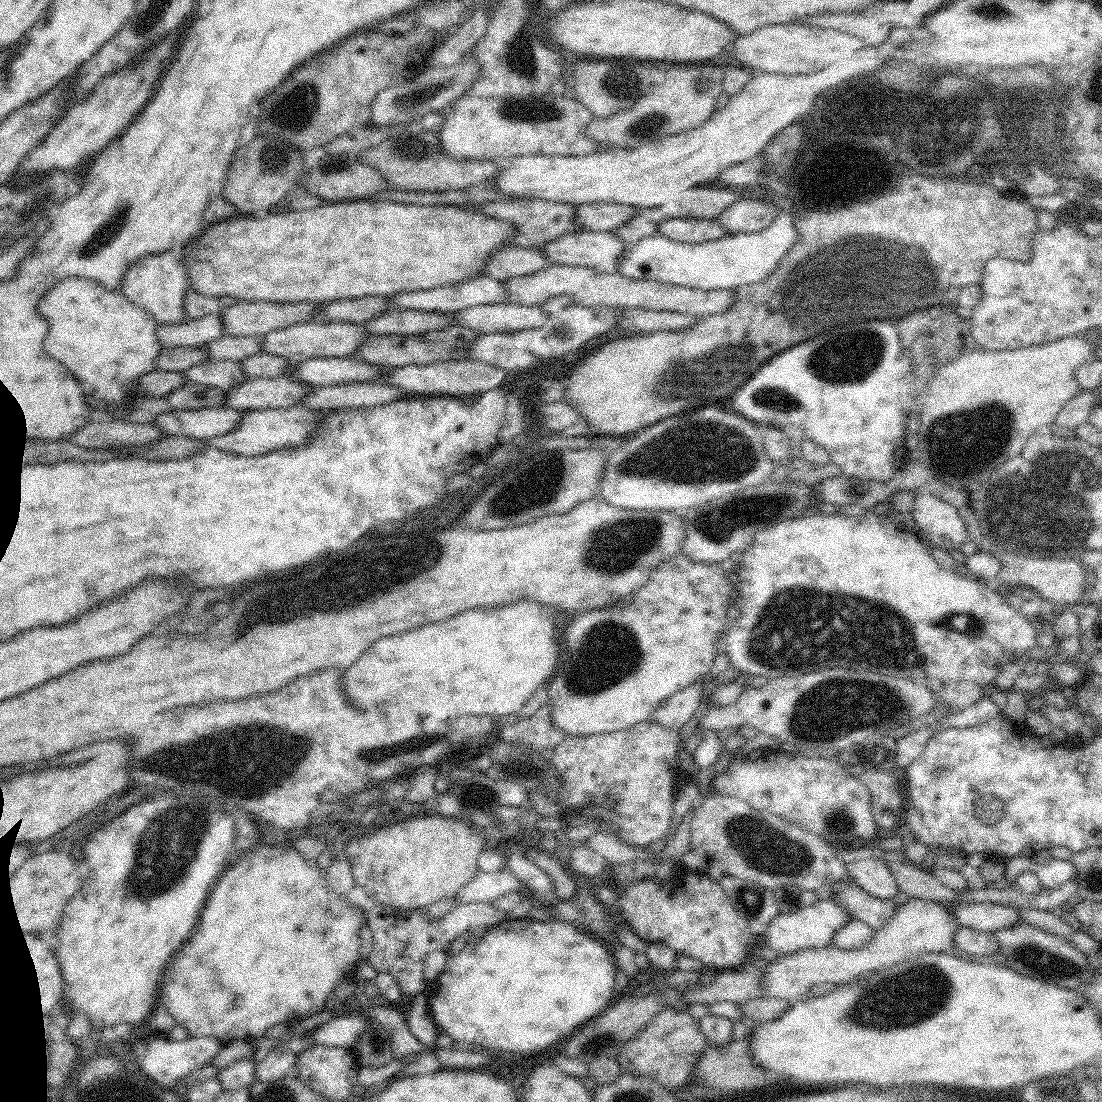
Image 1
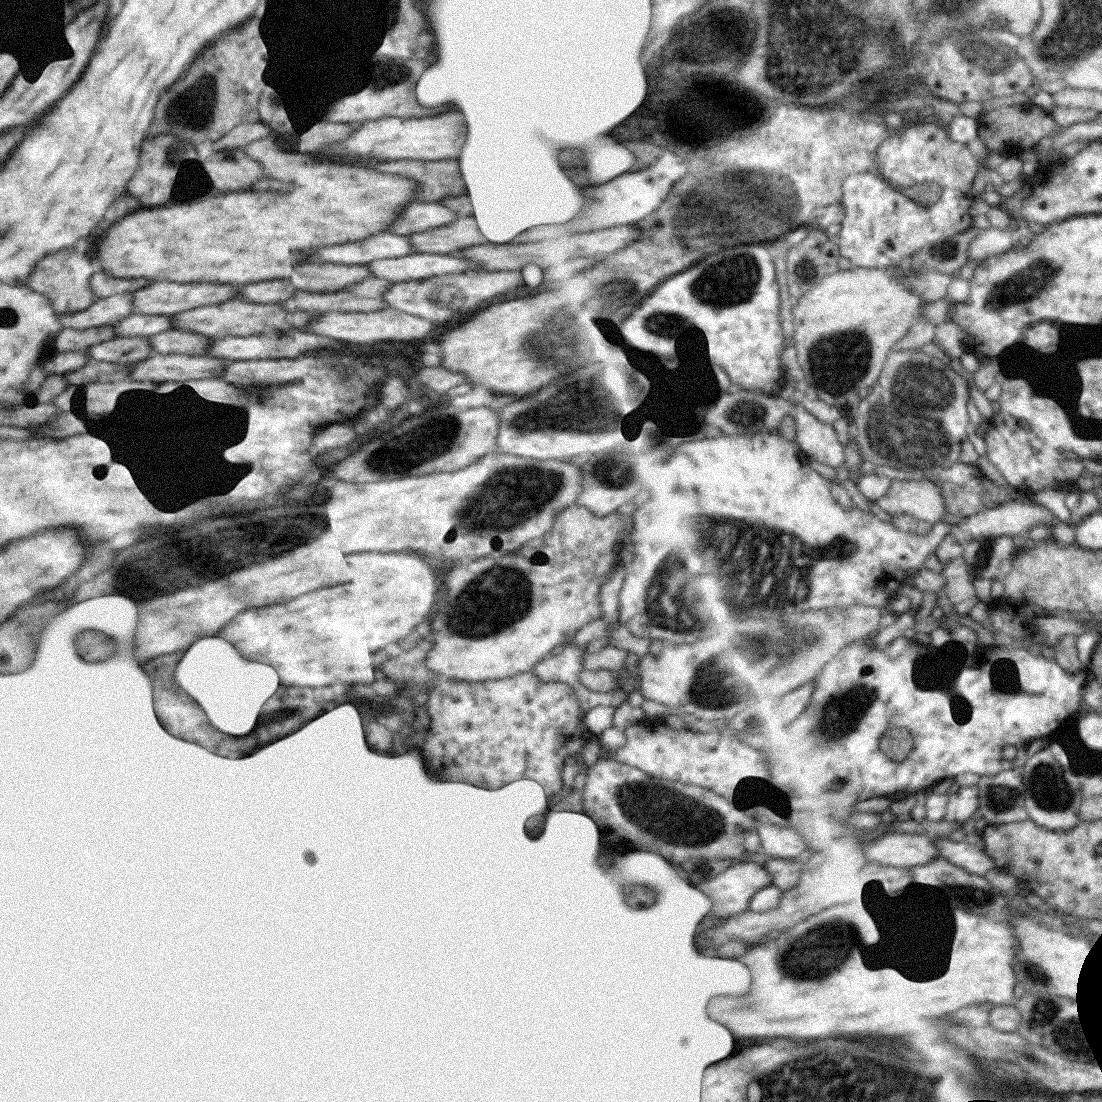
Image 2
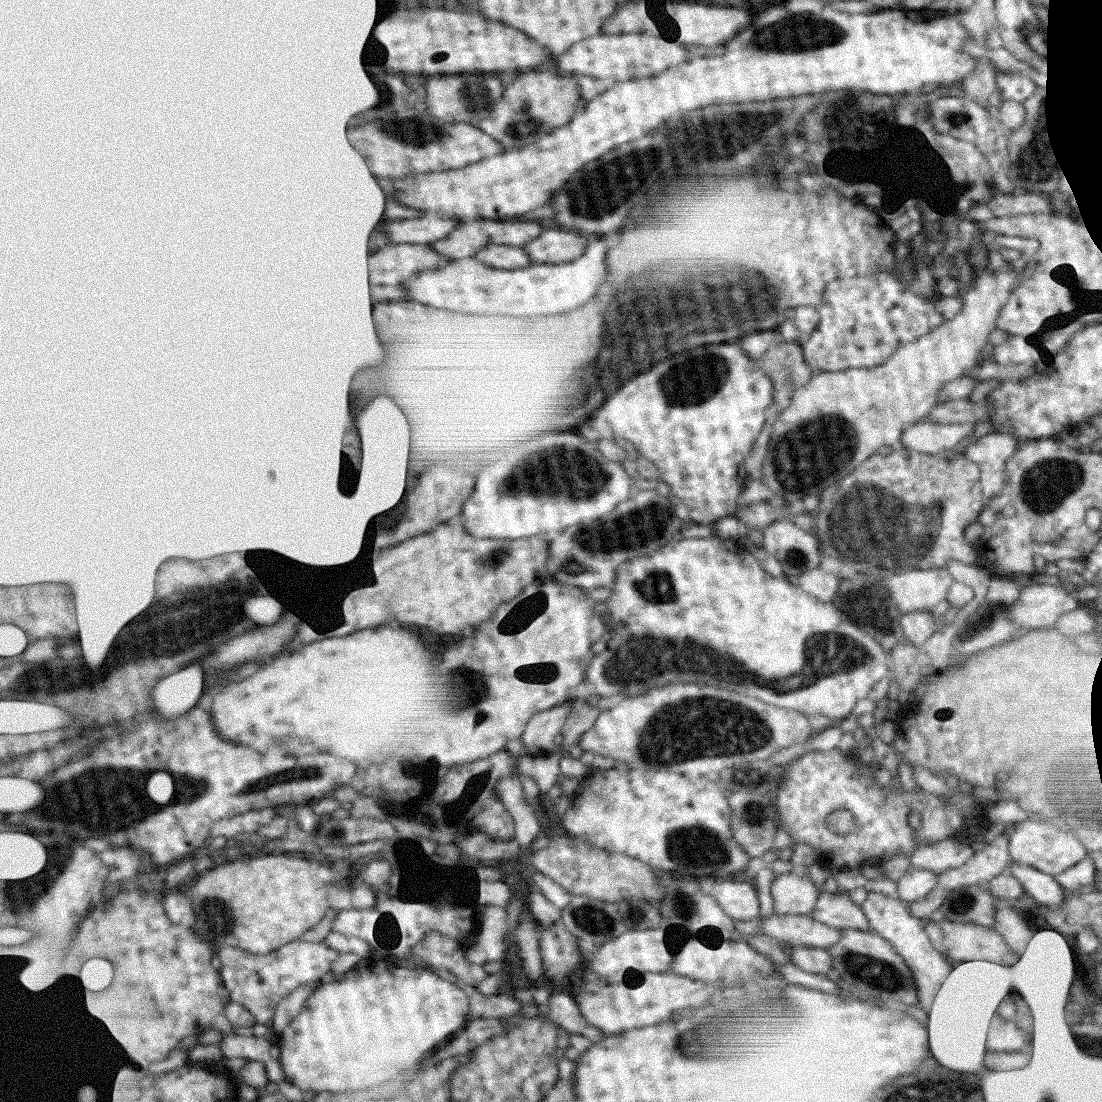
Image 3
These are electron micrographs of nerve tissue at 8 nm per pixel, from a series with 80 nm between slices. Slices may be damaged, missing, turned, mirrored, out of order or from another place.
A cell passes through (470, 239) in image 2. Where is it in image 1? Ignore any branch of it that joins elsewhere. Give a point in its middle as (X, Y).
(529, 290)

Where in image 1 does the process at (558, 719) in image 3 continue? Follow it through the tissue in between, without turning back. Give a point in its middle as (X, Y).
(679, 710)

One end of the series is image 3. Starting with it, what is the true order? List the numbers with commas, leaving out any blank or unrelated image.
3, 1, 2

